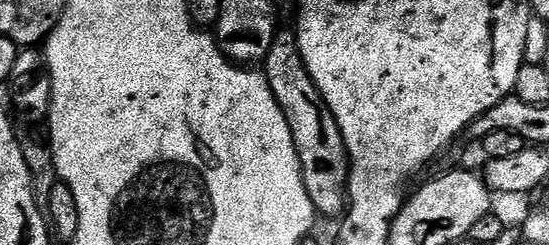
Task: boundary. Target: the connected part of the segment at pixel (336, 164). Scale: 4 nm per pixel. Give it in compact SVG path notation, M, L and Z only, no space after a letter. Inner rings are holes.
M276 30L275 40L269 53L263 58L261 70L267 76L269 89L273 89L273 97L277 97L277 105L281 105L281 113L285 113L285 121L289 121L289 133L293 133L293 145L297 149L297 157L301 161L305 189L309 193L310 200L313 201L316 212L320 216L336 216L336 218L342 216L346 212L349 197L347 183L351 180L351 157L347 154L347 146L341 137L341 129L337 125L329 105L325 105L313 77L309 77L309 69L301 57L299 36L294 30Z

